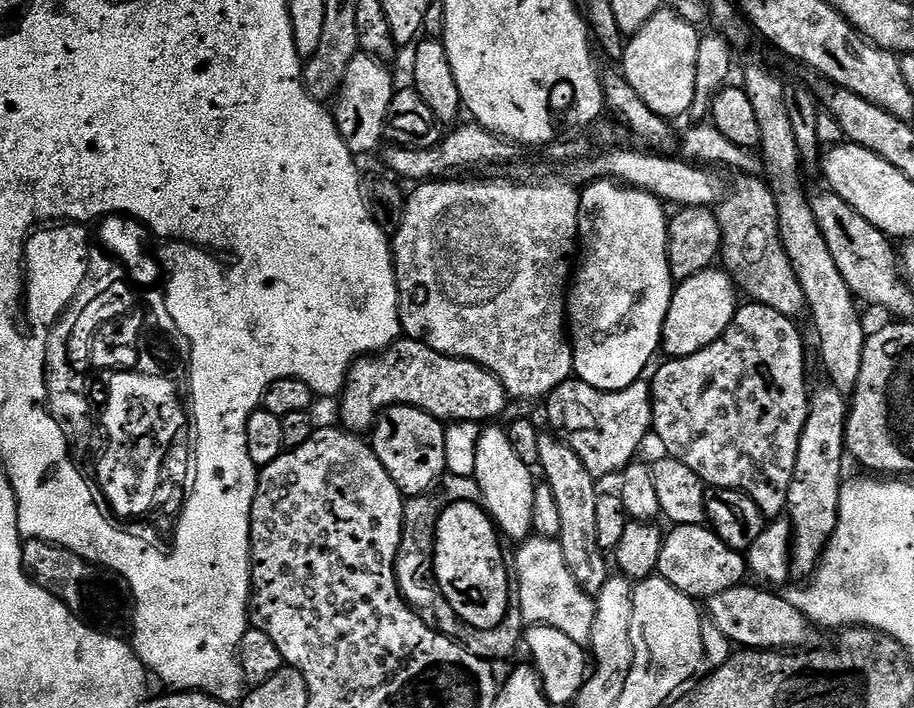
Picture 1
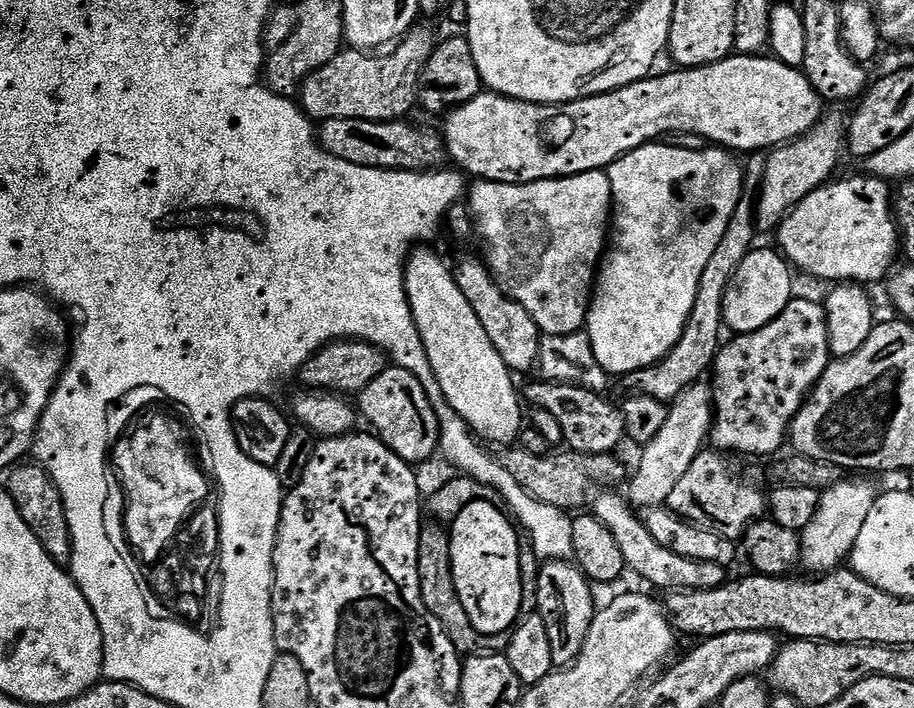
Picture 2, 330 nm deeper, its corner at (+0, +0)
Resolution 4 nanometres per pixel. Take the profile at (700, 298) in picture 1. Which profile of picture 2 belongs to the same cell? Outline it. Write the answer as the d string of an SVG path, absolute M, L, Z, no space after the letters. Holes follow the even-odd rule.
M757 247L738 266L724 291L724 328L732 334L762 330L794 299L793 269L779 251Z

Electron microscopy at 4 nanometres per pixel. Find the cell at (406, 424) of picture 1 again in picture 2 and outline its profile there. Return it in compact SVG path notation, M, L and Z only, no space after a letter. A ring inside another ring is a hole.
M389 366L358 397L358 412L372 423L371 431L398 458L413 466L420 466L423 460L437 455L440 447L440 423L426 390L410 370Z

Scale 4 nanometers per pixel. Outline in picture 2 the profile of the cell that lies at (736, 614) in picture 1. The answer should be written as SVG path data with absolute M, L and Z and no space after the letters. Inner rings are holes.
M600 490L595 493L596 501L590 504L591 515L596 516L622 549L624 567L629 573L641 576L648 584L667 590L710 590L722 586L726 582L725 565L718 562L702 562L694 558L682 558L682 554L674 554L674 550L666 550L662 542L657 542L654 534L646 530L643 519L634 511L631 504L616 490Z

